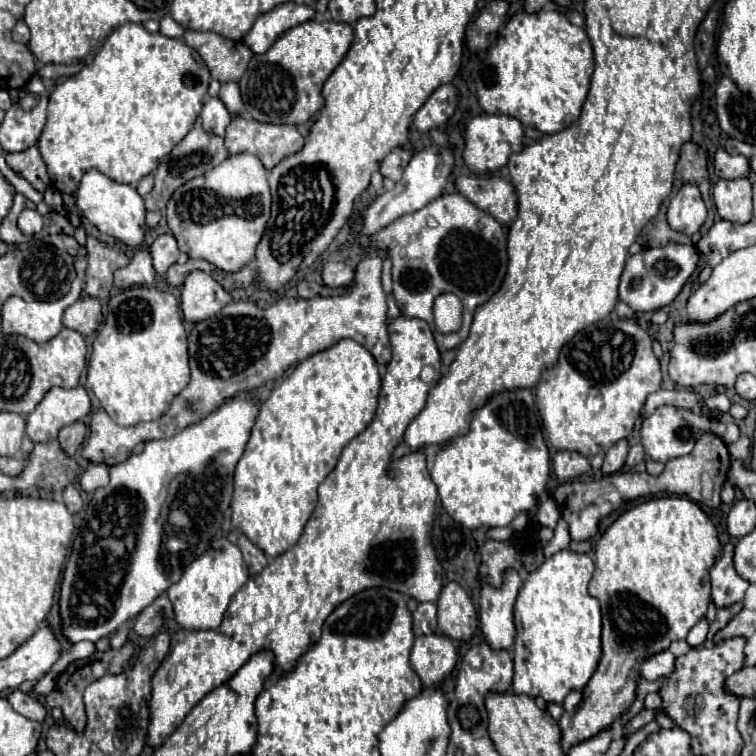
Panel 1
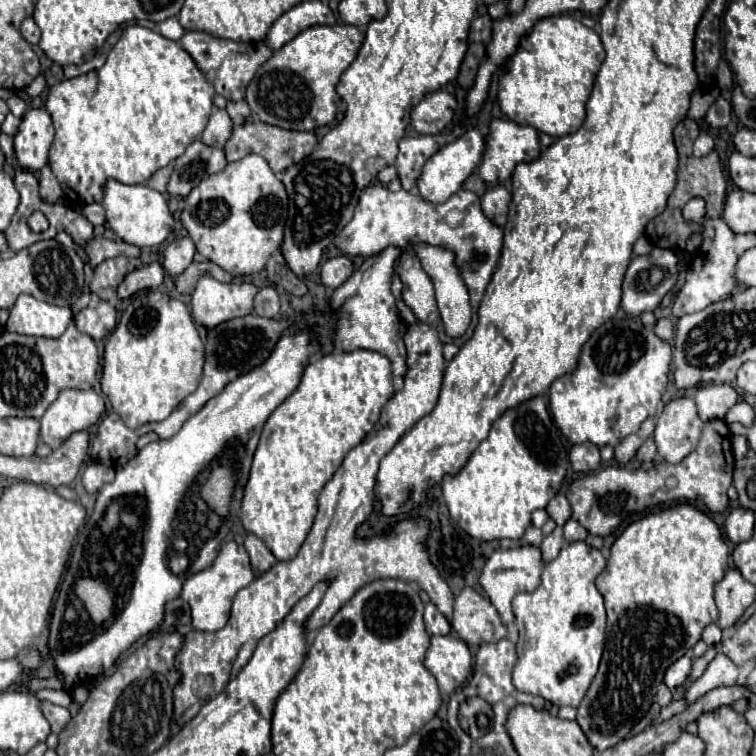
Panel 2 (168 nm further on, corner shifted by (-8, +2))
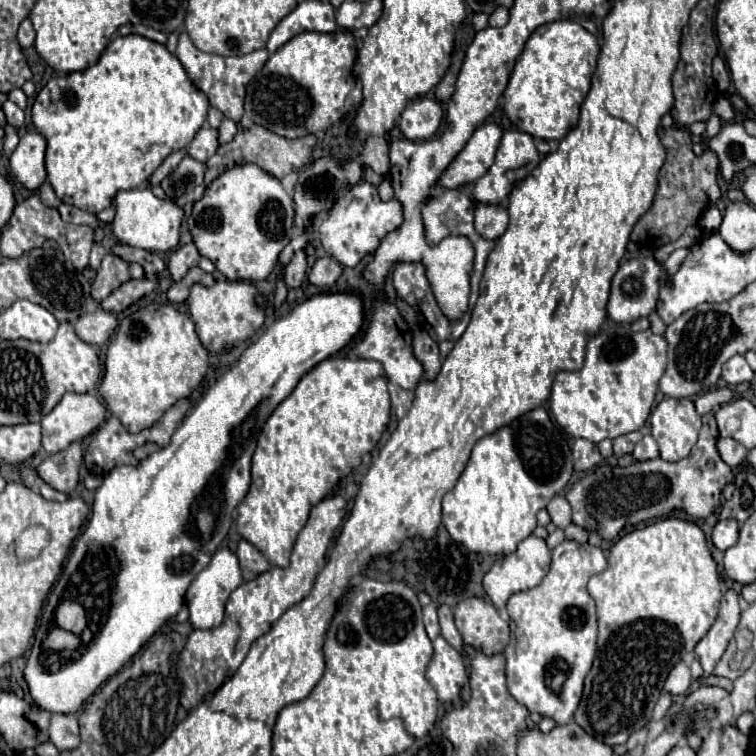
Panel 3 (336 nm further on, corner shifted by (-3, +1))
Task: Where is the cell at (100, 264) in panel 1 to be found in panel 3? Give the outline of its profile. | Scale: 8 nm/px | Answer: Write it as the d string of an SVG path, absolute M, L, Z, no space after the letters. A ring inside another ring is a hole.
M107 253L101 261L101 267L97 269L97 277L91 285L91 297L95 301L103 301L113 289L117 289L117 285L129 281L129 279L137 279L143 277L143 269L137 263L127 263L117 255Z

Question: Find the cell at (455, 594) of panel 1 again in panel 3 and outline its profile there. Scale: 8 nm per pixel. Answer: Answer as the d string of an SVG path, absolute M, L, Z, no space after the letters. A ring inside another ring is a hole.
M479 597L463 599L453 609L455 627L459 629L463 643L485 653L499 653L509 643L509 625L493 609L493 605Z

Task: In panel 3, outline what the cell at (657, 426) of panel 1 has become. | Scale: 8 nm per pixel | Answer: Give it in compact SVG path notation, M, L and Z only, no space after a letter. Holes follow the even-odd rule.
M663 399L651 413L651 431L661 459L681 461L697 443L697 411L691 399Z

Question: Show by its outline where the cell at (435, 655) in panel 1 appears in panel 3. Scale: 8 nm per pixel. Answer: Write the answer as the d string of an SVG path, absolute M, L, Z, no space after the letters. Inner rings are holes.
M441 635L433 641L433 657L427 665L427 681L437 691L439 701L451 703L459 697L463 685L469 681L463 657Z

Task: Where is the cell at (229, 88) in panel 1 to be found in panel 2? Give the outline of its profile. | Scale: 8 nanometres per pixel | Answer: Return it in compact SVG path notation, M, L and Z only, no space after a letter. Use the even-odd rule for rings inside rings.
M240 100L240 102L228 102L226 112L228 112L232 124L238 126L238 124L242 124L246 120L246 116L250 114L250 108L248 108L246 100Z

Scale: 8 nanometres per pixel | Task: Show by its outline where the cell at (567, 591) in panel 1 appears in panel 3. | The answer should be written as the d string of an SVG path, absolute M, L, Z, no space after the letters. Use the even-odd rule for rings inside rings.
M565 539L551 553L551 569L541 579L541 583L529 591L515 593L507 601L507 611L511 621L515 623L515 661L507 663L507 689L509 693L523 703L531 713L539 713L543 717L555 719L557 725L565 725L583 693L583 679L591 669L593 657L597 653L597 615L595 601L587 593L587 581L591 575L607 569L607 559L599 547L591 547L589 543L577 543Z

